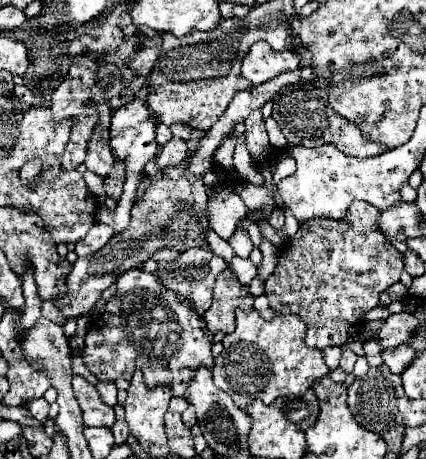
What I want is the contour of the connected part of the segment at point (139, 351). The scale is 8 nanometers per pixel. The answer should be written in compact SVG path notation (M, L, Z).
M135 268L117 280L117 292L107 302L105 312L91 320L85 334L83 362L97 380L109 380L119 390L129 386L139 366L149 388L167 386L173 396L187 400L187 384L193 380L195 370L199 366L213 370L215 366L211 346L213 334L191 312L191 304L179 300L179 296L171 296L153 274Z

